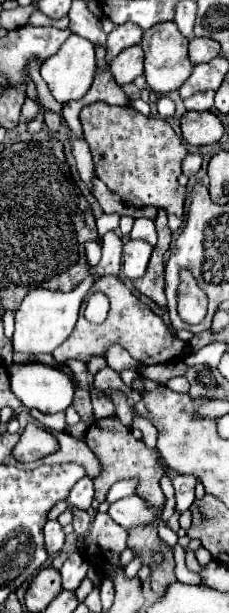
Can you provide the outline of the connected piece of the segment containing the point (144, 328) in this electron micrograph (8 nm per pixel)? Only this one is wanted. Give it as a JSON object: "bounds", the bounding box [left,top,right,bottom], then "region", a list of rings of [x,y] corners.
{"bounds":[53,276,191,366],"region":[[[103,276],[91,286],[89,294],[93,294],[93,292],[103,292],[109,298],[111,308],[109,308],[107,320],[103,324],[91,324],[83,316],[83,310],[85,310],[85,306],[83,306],[81,312],[79,312],[79,320],[77,320],[77,326],[75,326],[73,334],[67,338],[67,342],[63,342],[53,352],[53,358],[55,358],[57,364],[63,364],[69,358],[87,362],[93,356],[103,356],[105,348],[109,344],[121,344],[141,366],[165,364],[173,358],[191,354],[191,352],[183,352],[183,342],[177,336],[171,334],[171,330],[163,324],[163,320],[155,312],[151,312],[151,308],[147,304],[143,304],[137,296],[131,294],[131,290],[127,288],[127,284],[121,278]]]}

